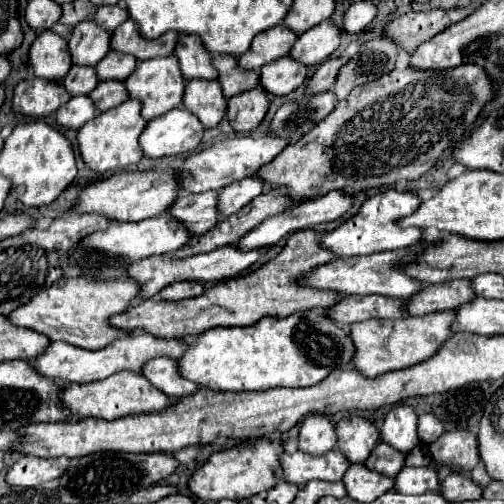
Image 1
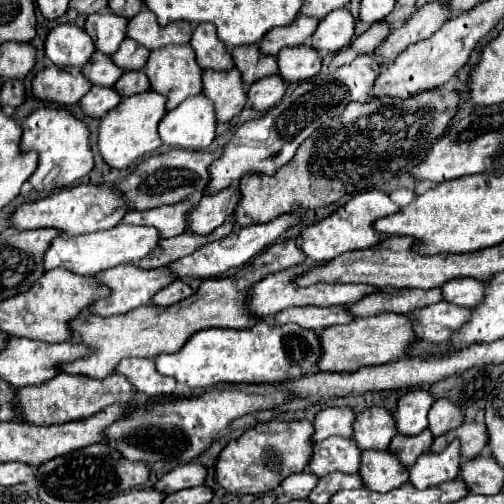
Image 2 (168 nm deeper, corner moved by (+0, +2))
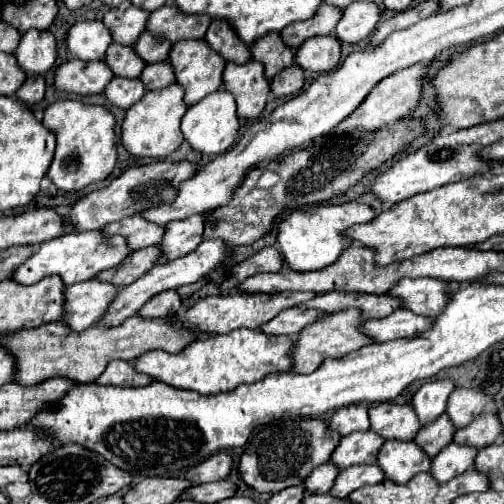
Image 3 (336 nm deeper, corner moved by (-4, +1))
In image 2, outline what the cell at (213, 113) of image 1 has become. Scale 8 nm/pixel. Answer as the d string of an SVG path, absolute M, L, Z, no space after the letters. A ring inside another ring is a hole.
M236 68L228 72L202 72L202 96L212 100L216 120L228 122L246 104L246 92L240 72Z

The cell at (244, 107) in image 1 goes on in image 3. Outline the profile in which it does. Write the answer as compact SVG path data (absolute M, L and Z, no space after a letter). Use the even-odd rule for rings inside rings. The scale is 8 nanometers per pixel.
M296 63L286 67L282 73L278 73L270 83L270 89L276 97L300 93L302 87L304 87L304 71Z

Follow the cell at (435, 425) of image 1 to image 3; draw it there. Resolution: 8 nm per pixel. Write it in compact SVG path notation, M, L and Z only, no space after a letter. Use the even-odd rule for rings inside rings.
M458 387L454 389L454 393L448 399L448 407L446 413L450 415L452 423L462 429L466 427L470 421L474 421L486 407L486 403L492 397L480 393L480 389L466 389L466 387Z

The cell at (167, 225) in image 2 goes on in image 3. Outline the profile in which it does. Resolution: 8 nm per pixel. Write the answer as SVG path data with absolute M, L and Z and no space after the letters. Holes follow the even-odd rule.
M132 215L132 217L124 217L122 221L116 223L108 223L102 233L108 233L108 237L112 233L120 233L120 237L124 237L128 241L128 245L132 245L134 251L150 247L150 245L158 245L162 235L164 235L164 227L154 225L146 219L142 219L140 215Z

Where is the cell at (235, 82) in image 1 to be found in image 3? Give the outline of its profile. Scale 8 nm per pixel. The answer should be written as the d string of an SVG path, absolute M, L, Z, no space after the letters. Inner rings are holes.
M268 33L268 37L260 37L260 41L252 45L252 57L264 63L266 77L272 79L294 63L294 49L284 45L280 33Z

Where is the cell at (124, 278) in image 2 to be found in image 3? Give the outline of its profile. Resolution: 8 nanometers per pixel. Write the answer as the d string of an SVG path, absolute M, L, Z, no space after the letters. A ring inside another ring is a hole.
M96 279L64 287L64 313L60 321L72 333L82 333L104 315L118 291L116 285L100 283Z

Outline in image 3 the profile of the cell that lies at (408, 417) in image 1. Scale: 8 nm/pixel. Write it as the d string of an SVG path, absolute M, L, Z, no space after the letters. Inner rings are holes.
M452 379L428 381L416 391L412 405L414 405L416 415L422 425L432 423L436 417L440 417L446 411L446 403L448 403L448 397L452 391L454 391Z

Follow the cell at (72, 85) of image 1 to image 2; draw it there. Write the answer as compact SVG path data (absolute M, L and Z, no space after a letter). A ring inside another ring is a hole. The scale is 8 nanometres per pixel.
M94 52L92 60L88 60L88 64L82 66L82 74L88 82L110 88L122 76L122 70L118 66L114 66L110 56L106 56L102 52Z

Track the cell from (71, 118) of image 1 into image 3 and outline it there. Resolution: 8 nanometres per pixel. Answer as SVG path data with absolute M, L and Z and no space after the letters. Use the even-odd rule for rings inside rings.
M114 77L110 85L106 87L106 97L110 103L114 103L120 109L130 109L140 97L144 97L146 89L140 79L124 79L124 77Z

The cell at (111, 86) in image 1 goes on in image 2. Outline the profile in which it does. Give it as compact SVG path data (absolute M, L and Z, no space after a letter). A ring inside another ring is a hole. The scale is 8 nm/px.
M130 70L130 72L124 72L124 76L120 76L120 80L112 88L116 92L120 92L122 98L126 98L126 96L132 96L138 92L146 92L150 88L150 82L142 70L138 70L138 72Z

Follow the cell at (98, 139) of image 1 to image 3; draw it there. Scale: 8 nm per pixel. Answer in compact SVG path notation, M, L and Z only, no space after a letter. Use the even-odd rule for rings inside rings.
M172 83L164 89L148 91L136 105L132 105L126 111L126 119L122 123L122 143L128 149L128 153L136 157L154 157L154 159L168 157L170 153L174 153L184 141L180 121L186 109L188 105L184 105L184 87L178 83Z

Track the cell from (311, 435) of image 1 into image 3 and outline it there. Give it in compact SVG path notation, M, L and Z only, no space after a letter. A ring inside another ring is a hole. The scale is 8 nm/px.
M350 405L338 409L330 419L330 427L340 435L350 435L354 431L368 431L370 429L368 409L364 405Z

